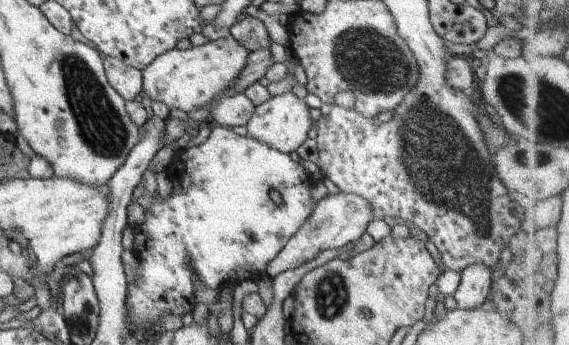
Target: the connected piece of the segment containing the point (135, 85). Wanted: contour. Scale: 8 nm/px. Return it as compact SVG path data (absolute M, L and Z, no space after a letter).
M112 57L104 58L103 67L105 68L110 86L125 101L132 100L140 92L143 92L143 76L141 70Z

